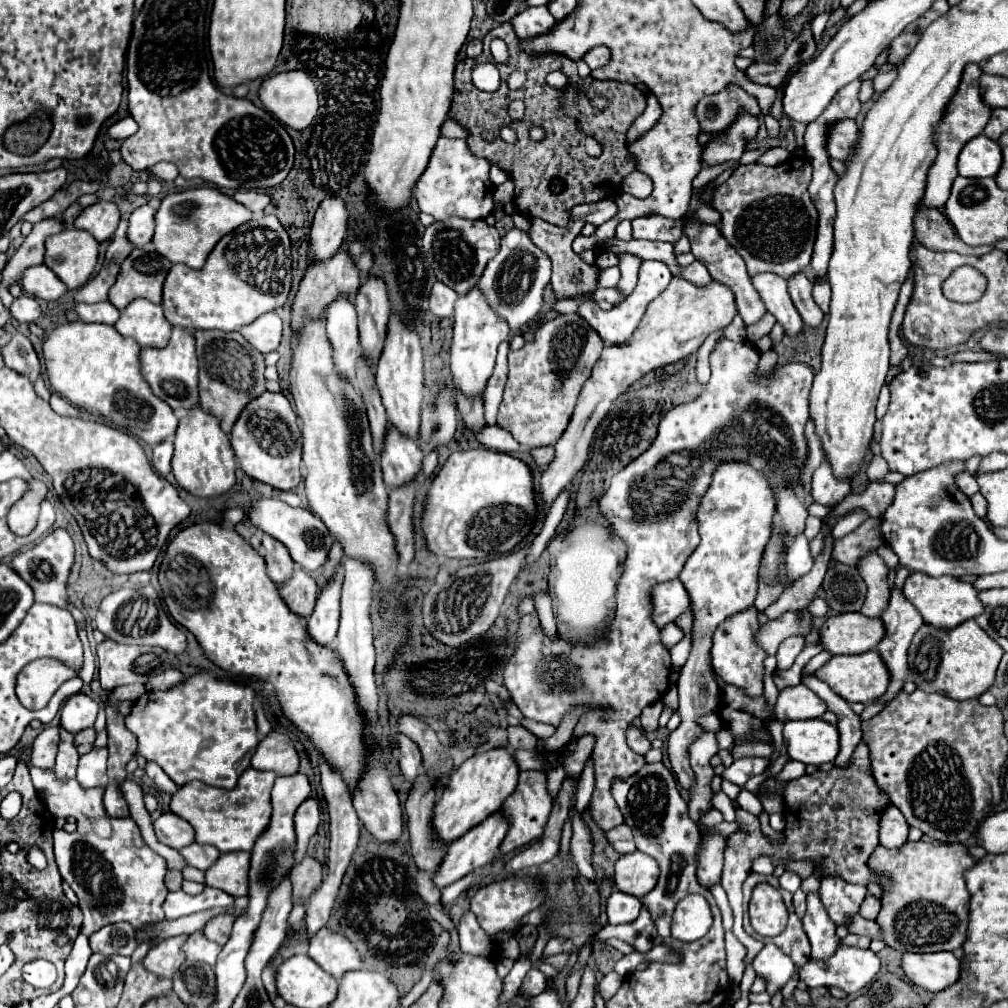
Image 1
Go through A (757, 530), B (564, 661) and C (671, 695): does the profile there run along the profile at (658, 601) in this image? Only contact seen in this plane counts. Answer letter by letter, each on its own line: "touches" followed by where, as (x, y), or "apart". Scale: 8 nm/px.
A: touches (686, 591)
B: touches (650, 602)
C: apart

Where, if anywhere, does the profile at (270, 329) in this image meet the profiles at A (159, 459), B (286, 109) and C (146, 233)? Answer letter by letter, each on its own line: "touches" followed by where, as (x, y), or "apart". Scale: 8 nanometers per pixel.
A: apart
B: apart
C: apart

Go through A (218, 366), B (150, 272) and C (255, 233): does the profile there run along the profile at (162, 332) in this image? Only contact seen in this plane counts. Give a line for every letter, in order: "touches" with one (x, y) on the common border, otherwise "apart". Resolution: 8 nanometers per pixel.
A: apart
B: touches (143, 298)
C: touches (165, 316)

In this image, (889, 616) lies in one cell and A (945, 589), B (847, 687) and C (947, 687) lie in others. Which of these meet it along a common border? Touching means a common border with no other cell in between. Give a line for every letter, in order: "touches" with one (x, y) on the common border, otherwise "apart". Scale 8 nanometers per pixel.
A: touches (909, 600)
B: touches (888, 671)
C: touches (907, 651)

